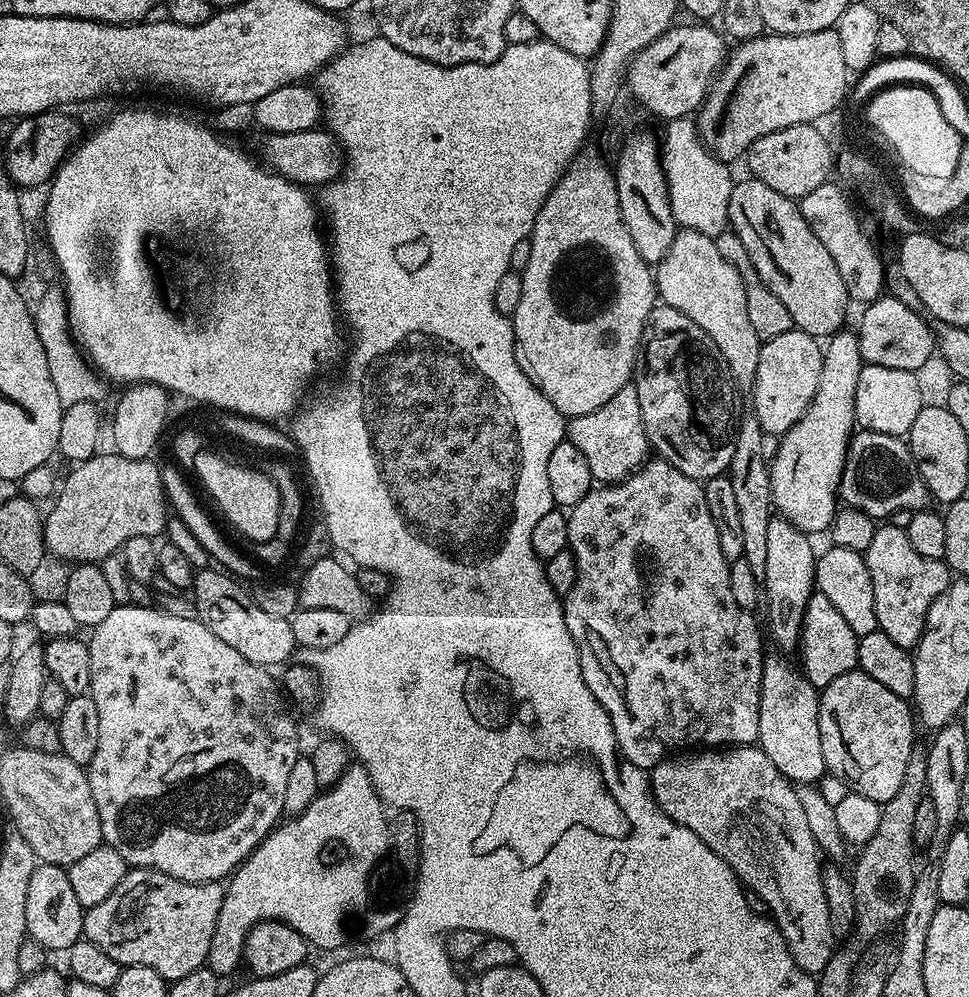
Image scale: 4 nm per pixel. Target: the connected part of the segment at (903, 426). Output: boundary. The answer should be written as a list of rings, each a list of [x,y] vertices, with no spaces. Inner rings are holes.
[[[865,364],[858,374],[858,394],[854,394],[854,410],[856,423],[863,431],[907,437],[910,426],[914,426],[914,418],[918,418],[924,407],[915,372]]]

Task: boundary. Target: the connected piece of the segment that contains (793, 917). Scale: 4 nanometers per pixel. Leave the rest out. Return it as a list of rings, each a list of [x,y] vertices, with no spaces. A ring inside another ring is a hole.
[[[728,746],[723,750],[700,750],[692,755],[696,754],[689,760],[665,758],[651,769],[650,791],[653,800],[671,820],[694,830],[694,834],[698,834],[698,838],[702,838],[710,850],[720,855],[747,891],[764,899],[794,962],[798,962],[803,972],[818,974],[826,962],[830,962],[834,937],[820,873],[822,856],[806,824],[805,811],[796,797],[796,788],[785,780],[774,762],[770,762],[770,758],[766,758],[758,746]]]

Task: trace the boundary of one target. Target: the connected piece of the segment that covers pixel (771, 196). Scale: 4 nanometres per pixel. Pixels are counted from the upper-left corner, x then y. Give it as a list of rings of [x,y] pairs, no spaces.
[[[747,178],[733,183],[728,207],[731,231],[742,238],[758,278],[782,301],[799,331],[817,338],[829,338],[845,327],[850,301],[846,282],[830,258],[830,250],[818,242],[814,230],[802,218],[800,205],[793,197],[770,190],[766,182]]]

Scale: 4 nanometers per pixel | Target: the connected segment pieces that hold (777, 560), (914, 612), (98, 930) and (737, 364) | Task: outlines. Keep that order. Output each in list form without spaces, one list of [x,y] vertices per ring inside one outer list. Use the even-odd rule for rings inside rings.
[[[776,514],[773,515],[772,521],[770,522],[770,530],[766,530],[766,539],[767,539],[767,553],[766,553],[766,574],[764,575],[764,579],[762,581],[762,596],[766,601],[766,608],[768,604],[768,616],[772,619],[772,640],[777,649],[781,653],[784,654],[792,654],[797,651],[799,642],[800,642],[800,628],[804,625],[804,611],[806,610],[806,606],[808,605],[808,599],[810,599],[814,594],[814,589],[816,587],[816,557],[818,555],[817,549],[812,549],[812,544],[810,541],[809,533],[802,532],[800,529],[796,528],[792,525],[789,520],[784,519],[783,516]]]
[[[889,522],[877,527],[870,546],[862,553],[870,570],[870,582],[874,582],[874,614],[876,627],[898,646],[912,650],[924,633],[926,614],[950,583],[950,569],[943,560],[922,558],[914,550],[907,531]]]
[[[133,867],[114,886],[114,894],[85,911],[83,939],[102,946],[121,966],[150,966],[164,980],[181,980],[205,967],[224,890],[220,882],[182,882],[153,868]]]
[[[680,228],[666,258],[655,265],[656,291],[663,303],[674,310],[682,310],[690,322],[694,322],[718,346],[724,361],[732,372],[732,379],[739,391],[751,393],[754,378],[758,378],[758,354],[761,341],[750,326],[750,314],[746,314],[746,286],[738,270],[718,250],[713,237],[698,230]]]

